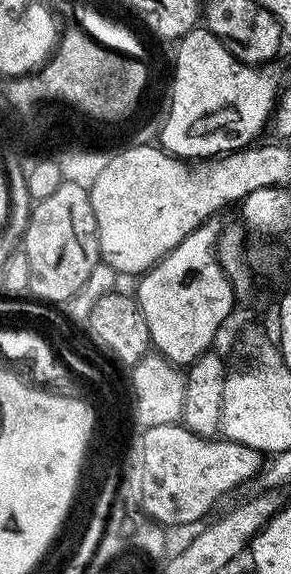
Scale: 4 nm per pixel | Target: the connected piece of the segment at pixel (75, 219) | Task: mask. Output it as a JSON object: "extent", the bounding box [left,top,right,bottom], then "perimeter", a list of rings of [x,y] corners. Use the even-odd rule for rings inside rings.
{"extent":[24,181,100,303],"perimeter":[[[63,181],[52,195],[41,198],[26,221],[24,250],[30,268],[29,292],[47,303],[66,303],[77,295],[100,261],[96,217],[89,201],[89,188]]]}

